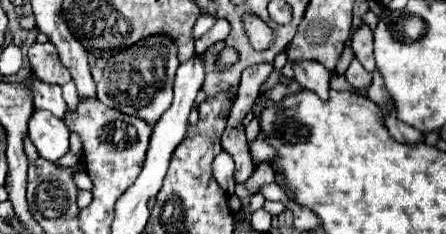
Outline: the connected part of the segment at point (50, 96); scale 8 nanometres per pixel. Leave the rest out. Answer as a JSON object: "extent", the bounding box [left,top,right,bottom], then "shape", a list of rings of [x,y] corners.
{"extent":[30,79,66,119],"shape":[[[34,79],[30,89],[34,93],[34,107],[36,109],[46,109],[60,119],[64,117],[66,103],[62,99],[62,87],[60,85],[48,85],[48,83],[42,83],[42,81]]]}

